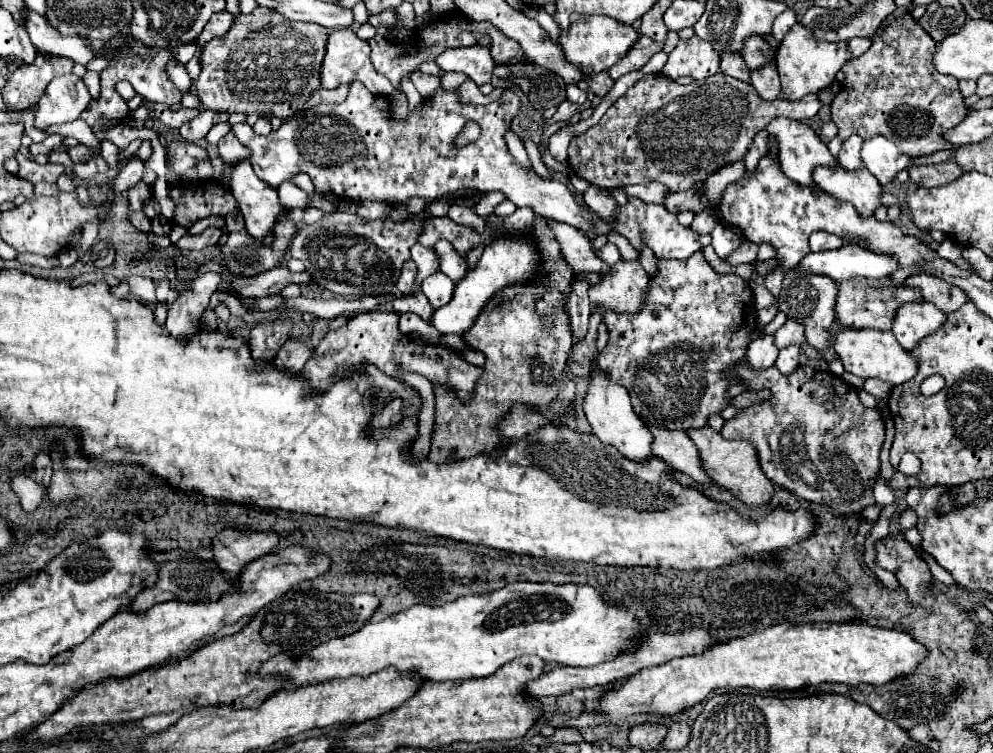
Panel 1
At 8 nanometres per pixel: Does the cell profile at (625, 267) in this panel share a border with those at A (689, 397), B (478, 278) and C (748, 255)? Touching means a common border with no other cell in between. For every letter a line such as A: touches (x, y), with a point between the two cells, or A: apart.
A: touches (639, 311)
B: apart
C: apart

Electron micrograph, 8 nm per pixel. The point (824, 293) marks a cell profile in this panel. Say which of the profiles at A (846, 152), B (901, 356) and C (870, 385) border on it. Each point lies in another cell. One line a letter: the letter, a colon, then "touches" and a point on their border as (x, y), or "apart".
A: apart
B: touches (834, 336)
C: apart

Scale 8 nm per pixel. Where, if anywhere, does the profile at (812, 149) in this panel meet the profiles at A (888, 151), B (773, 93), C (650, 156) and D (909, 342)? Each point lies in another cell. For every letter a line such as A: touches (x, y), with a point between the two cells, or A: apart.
A: apart
B: apart
C: touches (785, 118)
D: apart

